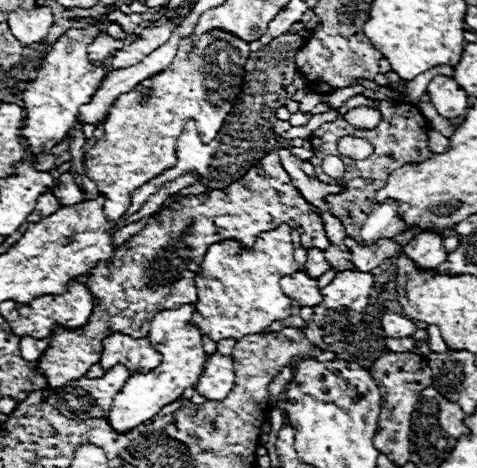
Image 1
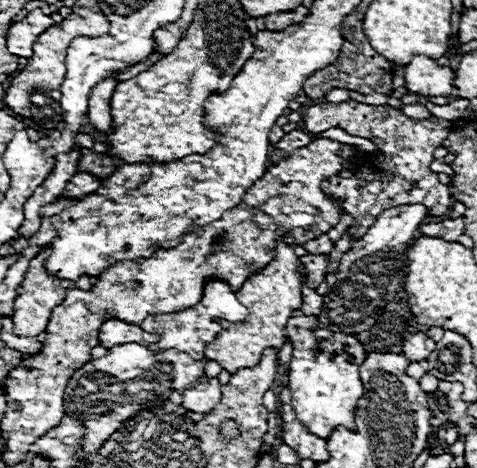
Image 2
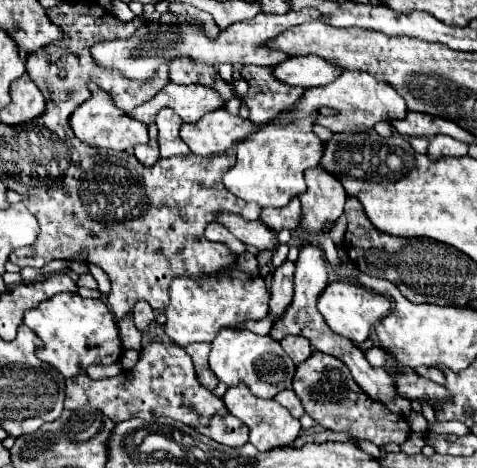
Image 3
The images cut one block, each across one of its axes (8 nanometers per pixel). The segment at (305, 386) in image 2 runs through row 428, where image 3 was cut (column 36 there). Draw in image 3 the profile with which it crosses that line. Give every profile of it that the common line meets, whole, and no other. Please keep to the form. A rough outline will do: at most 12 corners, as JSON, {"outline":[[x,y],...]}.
{"outline":[[56,294],[24,314],[66,378],[124,354],[102,300]]}

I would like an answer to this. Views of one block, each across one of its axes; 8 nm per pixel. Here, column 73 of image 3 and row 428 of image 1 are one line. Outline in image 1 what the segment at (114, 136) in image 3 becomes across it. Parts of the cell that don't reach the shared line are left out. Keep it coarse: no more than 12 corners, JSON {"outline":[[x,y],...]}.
{"outline":[[194,304],[158,312],[148,340],[162,354],[130,374],[108,422],[146,422],[196,386],[208,356]]}

